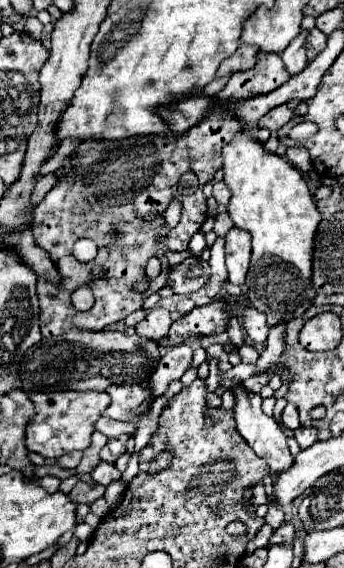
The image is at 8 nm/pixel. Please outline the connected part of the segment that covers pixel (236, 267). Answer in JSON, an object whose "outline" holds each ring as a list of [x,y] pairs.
{"outline":[[[238,227],[230,229],[226,235],[226,267],[230,283],[244,283],[250,265],[250,251],[250,235],[246,231],[240,231]]]}

